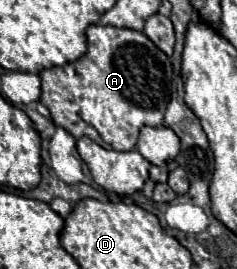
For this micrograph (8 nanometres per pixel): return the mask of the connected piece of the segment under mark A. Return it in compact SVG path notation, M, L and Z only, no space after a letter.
M92 24L86 28L88 50L82 58L68 62L58 68L48 68L40 72L42 94L40 102L50 110L56 126L74 134L74 138L88 136L100 146L110 146L112 150L132 150L138 140L142 126L160 126L166 110L166 94L170 102L170 82L172 66L168 56L154 46L154 42L138 30L114 28Z

